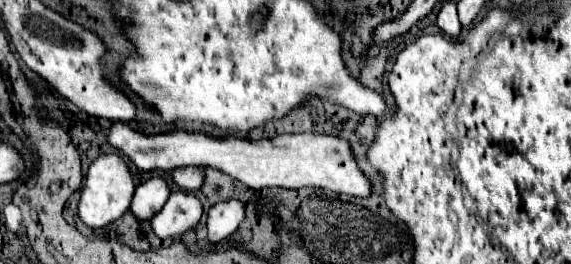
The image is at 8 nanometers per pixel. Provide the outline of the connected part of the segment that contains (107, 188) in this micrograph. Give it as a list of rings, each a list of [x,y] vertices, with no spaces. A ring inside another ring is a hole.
[[[105,153],[97,157],[87,171],[85,185],[83,185],[81,199],[79,199],[79,217],[89,227],[95,227],[95,229],[105,227],[111,221],[119,219],[131,207],[133,193],[135,193],[135,183],[133,183],[133,177],[131,177],[131,171],[125,159],[115,153]]]

